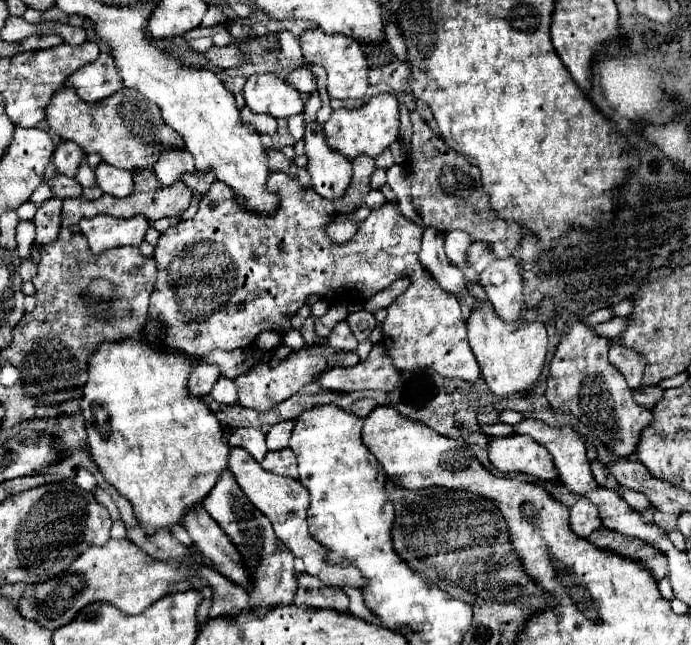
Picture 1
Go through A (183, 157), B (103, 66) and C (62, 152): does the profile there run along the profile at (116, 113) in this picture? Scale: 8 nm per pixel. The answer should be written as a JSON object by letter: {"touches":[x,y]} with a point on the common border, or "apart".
{"A":{"touches":[164,149]},"B":{"touches":[94,101]},"C":{"touches":[76,144]}}

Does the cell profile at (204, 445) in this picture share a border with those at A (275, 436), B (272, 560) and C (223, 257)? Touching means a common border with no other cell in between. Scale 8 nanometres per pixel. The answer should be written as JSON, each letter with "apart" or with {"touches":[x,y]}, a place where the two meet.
{"A":"apart","B":{"touches":[213,487]},"C":{"touches":[178,350]}}

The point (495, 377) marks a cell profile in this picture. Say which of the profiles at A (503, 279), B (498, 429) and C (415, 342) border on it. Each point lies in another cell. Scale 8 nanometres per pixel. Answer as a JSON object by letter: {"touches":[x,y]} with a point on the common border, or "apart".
{"A":{"touches":[499,316]},"B":"apart","C":{"touches":[471,349]}}

